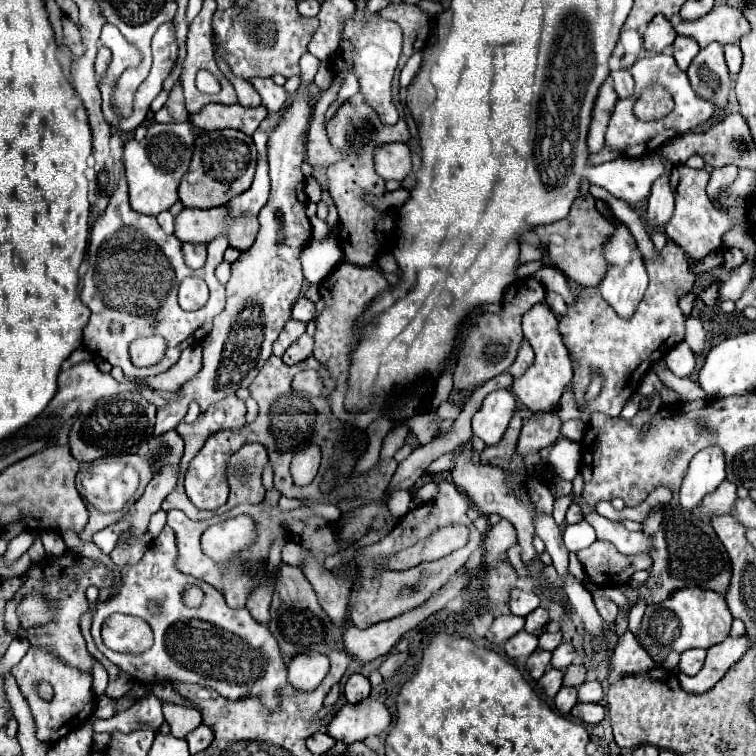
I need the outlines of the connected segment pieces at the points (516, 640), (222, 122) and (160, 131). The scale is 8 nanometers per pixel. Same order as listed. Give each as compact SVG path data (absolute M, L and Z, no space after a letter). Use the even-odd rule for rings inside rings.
M520 631L512 639L506 641L504 651L506 651L508 657L516 659L516 657L522 657L522 655L528 657L536 647L538 647L538 637L536 635L530 635L526 631Z
M208 103L204 109L198 113L190 115L188 121L204 131L214 131L214 129L238 129L244 131L246 135L252 135L260 121L268 115L268 109L264 105L254 107L254 109L244 109L242 105L220 105L220 103Z
M152 123L148 125L148 133L142 141L132 139L124 145L122 161L126 167L126 179L130 189L130 207L136 213L158 215L178 201L178 185L182 175L188 171L194 135L196 133L190 123Z

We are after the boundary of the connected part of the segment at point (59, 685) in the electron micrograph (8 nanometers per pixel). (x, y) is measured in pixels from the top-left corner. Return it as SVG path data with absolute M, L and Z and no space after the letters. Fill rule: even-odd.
M30 649L24 659L14 665L12 675L16 677L16 683L22 691L22 695L28 699L30 711L34 715L36 721L36 737L42 743L56 743L62 737L66 737L72 729L80 727L86 717L92 715L94 711L94 693L92 693L92 675L84 675L72 667L64 667L62 663L56 663L56 659L52 659L52 655L44 655L44 651L36 651ZM36 679L44 679L54 687L54 699L52 701L42 701L38 699L36 691L32 691L32 683L36 683Z

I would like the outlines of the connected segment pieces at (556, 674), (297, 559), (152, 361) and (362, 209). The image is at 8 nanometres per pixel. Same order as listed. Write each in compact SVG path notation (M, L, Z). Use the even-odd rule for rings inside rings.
M548 669L540 679L538 679L538 685L542 687L542 691L544 691L544 695L546 697L554 697L556 693L558 693L558 689L562 687L562 677L564 677L564 673L560 671L560 669Z
M288 541L282 549L282 561L288 563L288 565L300 565L304 561L304 551L300 549L298 543Z
M152 335L152 337L140 337L130 343L130 361L136 367L152 367L156 365L166 351L166 339Z
M356 93L352 99L348 99L348 105L350 105L350 109L348 109L346 117L334 115L330 119L330 123L326 125L330 143L342 153L342 159L338 159L336 163L332 163L328 167L328 181L330 181L328 191L334 199L334 203L338 207L338 215L340 215L340 247L344 251L344 259L358 267L368 267L376 261L376 257L380 253L380 241L376 237L376 227L378 227L378 221L386 217L384 211L372 207L366 201L366 195L382 197L386 193L384 179L380 179L374 171L374 153L378 147L382 147L386 143L408 143L410 131L404 121L402 105L399 105L400 119L395 125L384 125L380 121L378 113L372 111L372 107L364 101L364 97L360 93Z

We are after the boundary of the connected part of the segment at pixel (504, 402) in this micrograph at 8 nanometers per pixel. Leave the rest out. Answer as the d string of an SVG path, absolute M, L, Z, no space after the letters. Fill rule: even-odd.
M508 389L492 391L480 411L472 417L472 431L476 437L480 437L486 445L494 445L502 439L508 421L516 409L516 399Z

